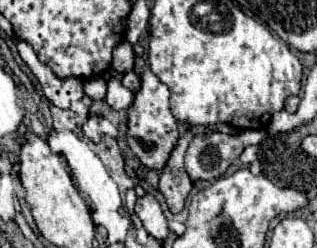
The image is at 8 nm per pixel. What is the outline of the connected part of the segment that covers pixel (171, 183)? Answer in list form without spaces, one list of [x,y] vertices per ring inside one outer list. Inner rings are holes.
[[[194,127],[192,131],[186,131],[184,137],[176,143],[174,151],[170,153],[170,159],[160,175],[160,185],[158,189],[162,191],[162,195],[166,197],[166,203],[168,203],[168,209],[172,213],[180,213],[184,203],[186,203],[186,197],[192,189],[192,181],[184,169],[184,153],[190,145],[190,139],[192,135],[196,135],[200,131],[200,127]]]

